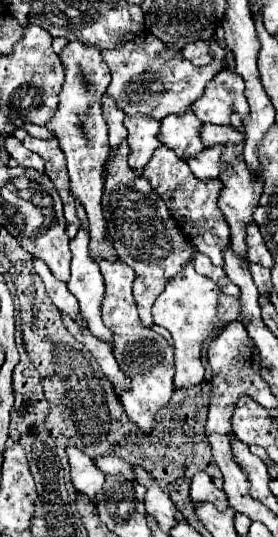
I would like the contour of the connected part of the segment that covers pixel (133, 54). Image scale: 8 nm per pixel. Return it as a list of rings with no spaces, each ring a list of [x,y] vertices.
[[[143,33],[139,39],[133,39],[119,49],[101,53],[103,61],[111,69],[111,83],[107,87],[107,93],[127,115],[135,115],[139,111],[151,111],[155,119],[163,119],[171,113],[179,115],[197,99],[201,99],[205,85],[225,69],[225,49],[219,43],[211,43],[209,53],[213,55],[213,63],[207,67],[195,67],[183,57],[181,51],[167,47],[161,39],[155,39],[153,33]]]

